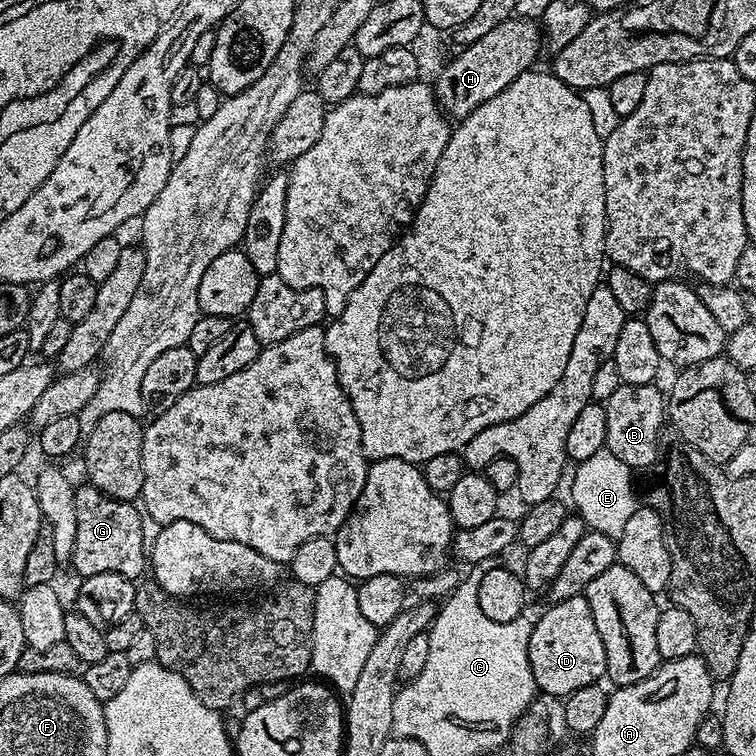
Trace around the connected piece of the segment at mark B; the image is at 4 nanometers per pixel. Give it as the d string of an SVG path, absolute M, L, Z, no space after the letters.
M620 384L604 404L606 442L604 447L614 458L622 458L633 470L648 468L660 452L660 427L666 424L666 396L651 384Z

